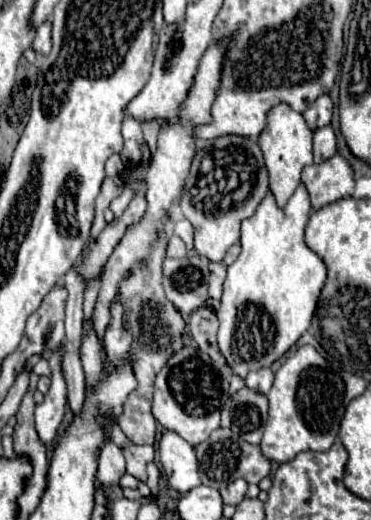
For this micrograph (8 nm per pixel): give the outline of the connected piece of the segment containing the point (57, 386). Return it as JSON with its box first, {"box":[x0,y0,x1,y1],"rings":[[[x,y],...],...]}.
{"box":[36,350,66,446],"rings":[[[62,350],[50,356],[48,362],[52,368],[52,386],[44,396],[44,402],[36,406],[36,432],[40,436],[40,442],[44,442],[46,446],[50,446],[56,438],[66,412],[66,382],[60,372],[60,358]]]}

